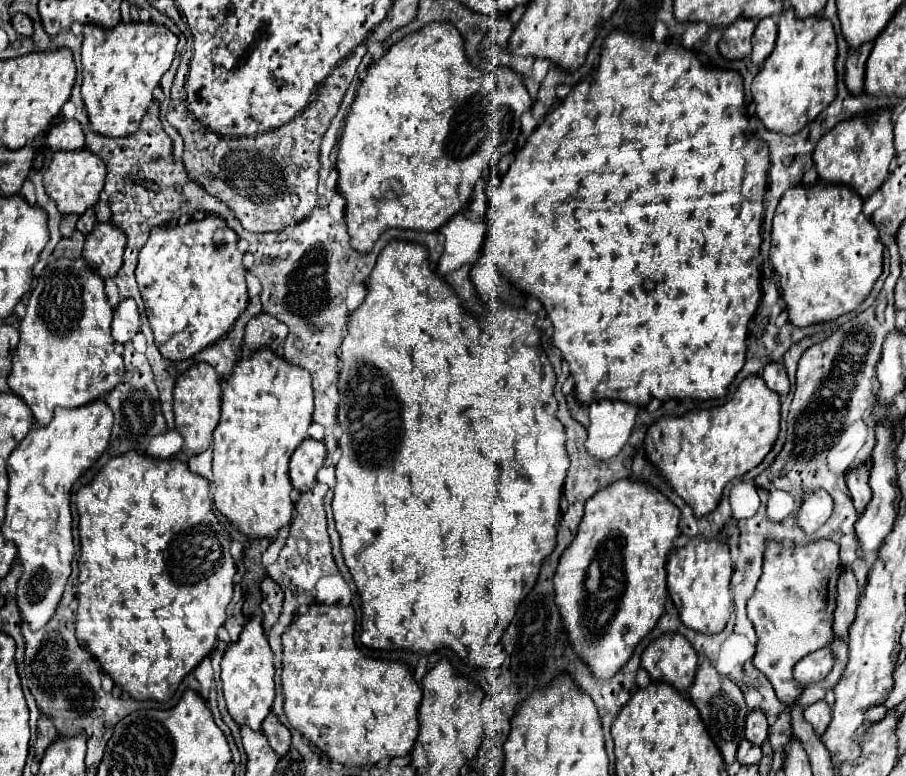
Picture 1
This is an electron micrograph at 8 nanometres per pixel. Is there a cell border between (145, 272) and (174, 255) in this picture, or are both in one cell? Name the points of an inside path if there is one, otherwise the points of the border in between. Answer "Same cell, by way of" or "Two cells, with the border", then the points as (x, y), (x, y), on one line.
Same cell, by way of (161, 258)

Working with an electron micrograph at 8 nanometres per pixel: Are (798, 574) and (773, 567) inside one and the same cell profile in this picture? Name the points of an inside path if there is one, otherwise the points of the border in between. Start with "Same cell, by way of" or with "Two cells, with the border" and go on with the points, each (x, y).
Same cell, by way of (779, 573)

